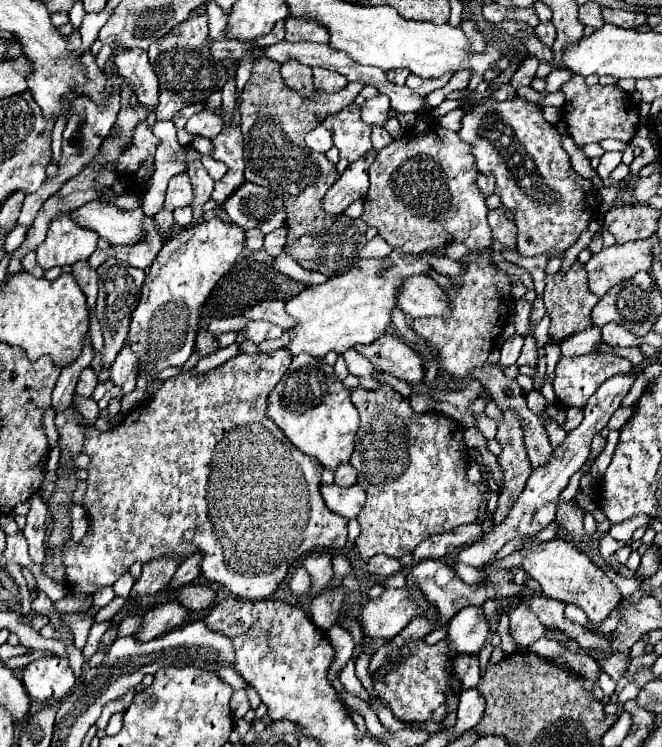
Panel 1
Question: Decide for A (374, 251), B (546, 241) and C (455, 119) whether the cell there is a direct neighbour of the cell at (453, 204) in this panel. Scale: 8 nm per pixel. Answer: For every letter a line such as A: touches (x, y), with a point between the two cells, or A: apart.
A: touches (384, 240)
B: touches (469, 150)
C: touches (445, 127)

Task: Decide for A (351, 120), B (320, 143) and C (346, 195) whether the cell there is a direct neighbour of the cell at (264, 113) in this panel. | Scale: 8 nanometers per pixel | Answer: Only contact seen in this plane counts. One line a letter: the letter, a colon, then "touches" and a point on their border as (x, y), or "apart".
A: touches (338, 112)
B: touches (307, 145)
C: touches (324, 196)

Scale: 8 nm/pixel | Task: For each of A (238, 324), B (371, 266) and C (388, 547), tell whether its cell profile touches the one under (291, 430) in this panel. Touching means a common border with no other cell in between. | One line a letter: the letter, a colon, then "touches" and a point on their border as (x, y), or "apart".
A: apart
B: touches (307, 353)
C: touches (358, 426)

